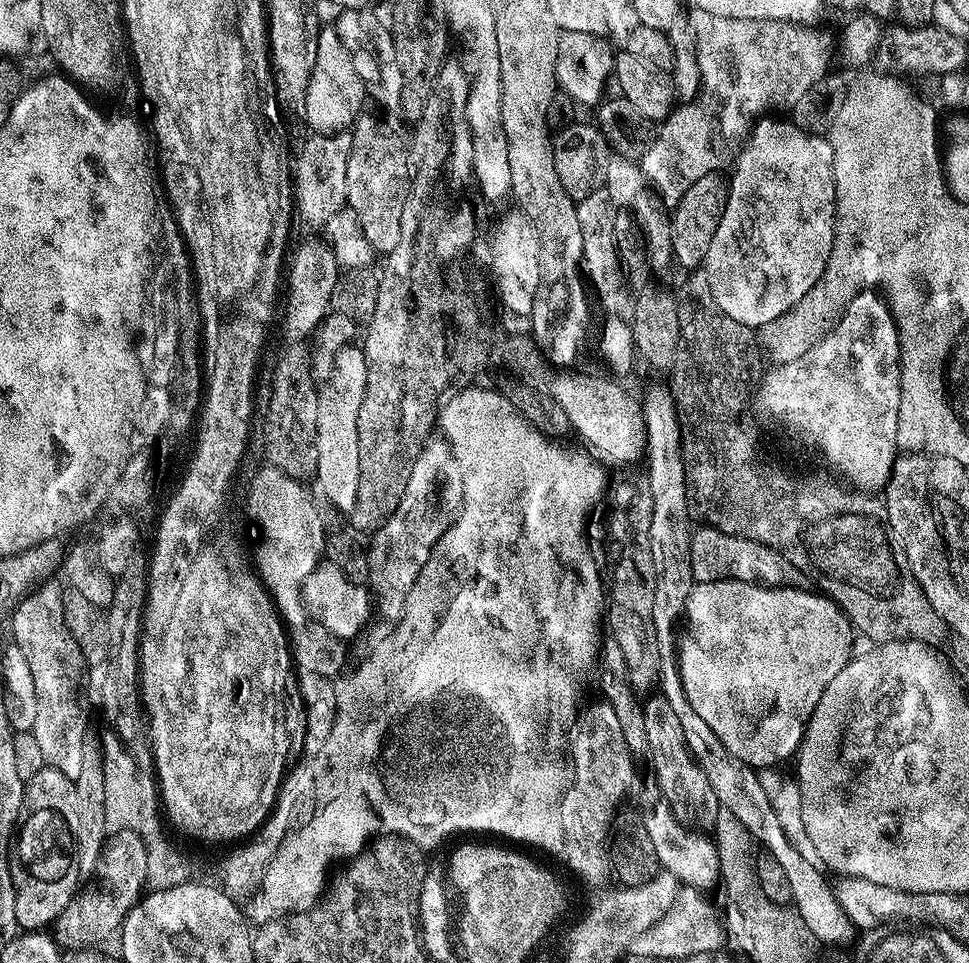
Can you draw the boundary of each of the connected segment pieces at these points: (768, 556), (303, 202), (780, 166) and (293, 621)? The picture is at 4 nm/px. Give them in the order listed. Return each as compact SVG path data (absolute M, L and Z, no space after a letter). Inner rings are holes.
M700 526L691 533L688 548L692 579L697 584L713 584L719 580L741 580L747 584L762 584L766 588L795 588L801 583L800 571L778 550L762 546L762 542L731 536L711 526Z
M341 130L331 134L312 134L299 145L300 152L294 156L294 208L301 218L308 224L320 224L328 220L332 215L343 213L348 199L348 187L346 186L346 162L350 158L350 146L352 145L352 133Z
M761 118L753 124L752 133L735 157L736 169L733 170L732 176L730 175L728 201L724 203L718 230L714 230L714 238L710 238L710 248L706 250L706 258L702 265L702 270L710 282L710 294L714 294L714 302L718 302L718 307L725 314L730 314L734 322L742 322L753 330L769 324L774 318L783 316L797 300L801 300L808 293L810 281L815 282L823 276L824 267L832 253L832 240L836 237L836 179L832 169L831 143L823 135L805 132L795 122L789 122L787 119L786 121L768 119Z
M264 466L264 469L252 480L248 488L248 516L260 527L260 545L254 554L254 568L263 585L267 588L275 610L282 617L283 623L288 623L292 628L304 627L309 619L308 609L304 606L304 579L315 570L318 558L325 555L326 536L324 540L324 528L316 524L316 504L312 496L307 492L305 485L299 480L290 478L286 473L277 468Z

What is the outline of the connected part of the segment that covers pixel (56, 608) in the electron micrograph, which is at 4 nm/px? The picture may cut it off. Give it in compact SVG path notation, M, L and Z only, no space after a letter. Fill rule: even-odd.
M45 582L18 605L11 614L11 643L22 650L30 664L34 678L34 726L31 735L38 742L45 765L58 770L67 780L76 781L82 771L84 745L84 708L80 705L80 687L84 684L86 665L84 655L66 630L66 618L62 610L65 589L56 582Z

